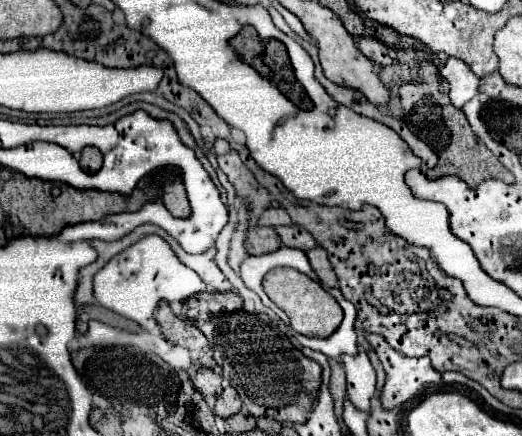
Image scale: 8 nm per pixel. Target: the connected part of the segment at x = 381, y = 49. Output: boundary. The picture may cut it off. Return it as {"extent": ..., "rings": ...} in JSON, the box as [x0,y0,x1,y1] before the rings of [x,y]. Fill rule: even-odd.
{"extent":[359,38,393,66],"rings":[[[361,38],[359,40],[359,50],[373,62],[377,62],[379,66],[389,66],[393,64],[393,58],[389,56],[387,48],[379,42],[379,40],[373,40],[373,38]]]}

